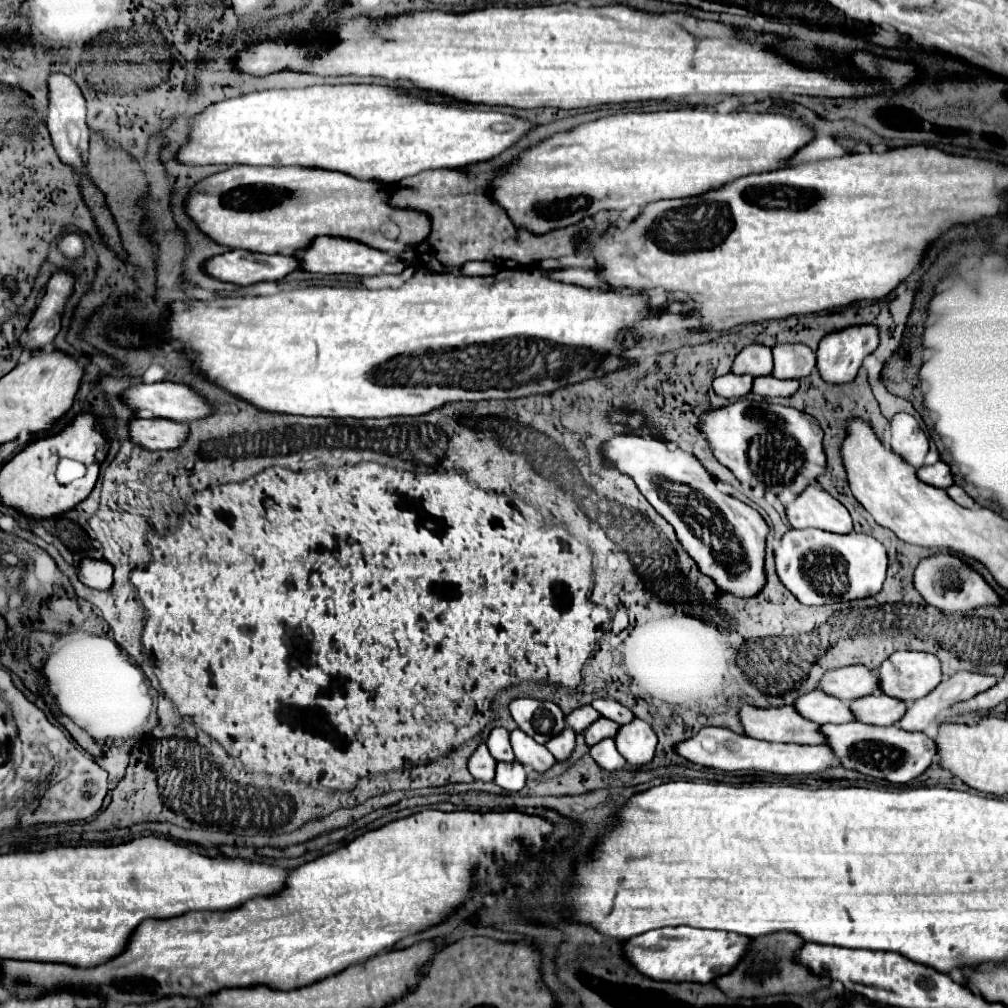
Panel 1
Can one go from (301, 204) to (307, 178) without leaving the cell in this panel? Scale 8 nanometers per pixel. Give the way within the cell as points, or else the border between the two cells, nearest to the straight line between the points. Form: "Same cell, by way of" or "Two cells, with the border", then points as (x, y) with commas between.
Same cell, by way of (308, 191)

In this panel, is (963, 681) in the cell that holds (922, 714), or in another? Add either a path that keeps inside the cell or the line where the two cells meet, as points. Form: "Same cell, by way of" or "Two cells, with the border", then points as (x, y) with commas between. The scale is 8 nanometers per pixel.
Same cell, by way of (939, 692)

